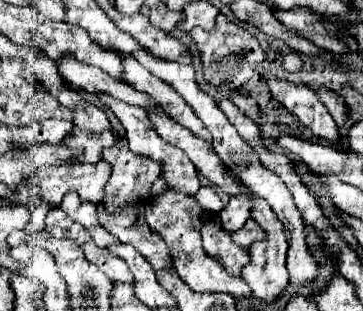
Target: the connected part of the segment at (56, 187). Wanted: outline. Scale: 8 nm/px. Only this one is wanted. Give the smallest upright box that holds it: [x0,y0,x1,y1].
[34,160,112,208]

